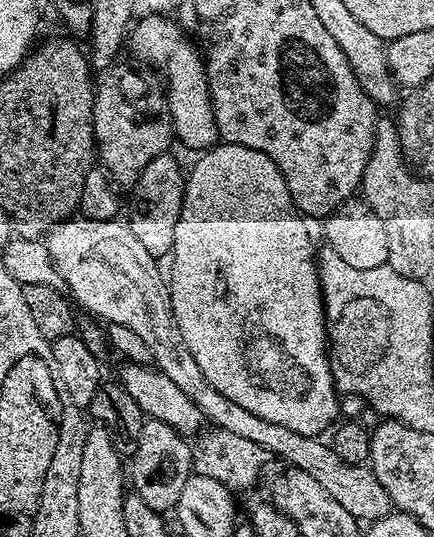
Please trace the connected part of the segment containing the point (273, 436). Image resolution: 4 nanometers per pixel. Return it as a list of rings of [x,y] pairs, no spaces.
[[[71,217],[65,219],[63,223],[57,223],[50,231],[47,231],[44,242],[60,277],[64,277],[69,298],[79,308],[82,306],[84,310],[91,311],[95,315],[91,316],[103,324],[115,323],[134,330],[148,344],[153,366],[162,371],[164,377],[170,378],[180,390],[188,393],[188,397],[192,397],[192,401],[196,401],[196,405],[202,410],[203,416],[209,422],[210,419],[214,422],[211,424],[215,428],[228,433],[236,433],[239,437],[248,437],[248,441],[256,441],[256,445],[269,451],[271,456],[278,458],[279,455],[286,462],[283,464],[296,469],[304,469],[304,473],[312,473],[312,478],[320,481],[320,485],[324,485],[324,489],[328,489],[330,496],[336,501],[340,501],[340,505],[344,505],[344,509],[348,509],[348,513],[352,513],[352,517],[356,517],[359,521],[373,521],[391,514],[392,504],[389,494],[385,492],[383,485],[380,485],[380,481],[377,480],[369,466],[344,461],[336,454],[329,442],[321,443],[323,441],[321,438],[292,433],[292,429],[284,429],[284,425],[272,425],[272,421],[264,421],[262,417],[248,413],[248,409],[241,408],[234,401],[228,401],[228,397],[224,397],[222,393],[216,393],[216,389],[212,389],[212,385],[208,385],[208,377],[204,377],[204,373],[200,373],[200,365],[196,365],[196,357],[192,357],[188,344],[180,333],[180,325],[176,325],[167,276],[164,274],[163,268],[162,271],[158,268],[161,267],[159,260],[154,259],[152,253],[148,253],[148,249],[144,249],[144,245],[140,245],[136,233],[132,233],[129,222],[123,221],[121,218]]]

